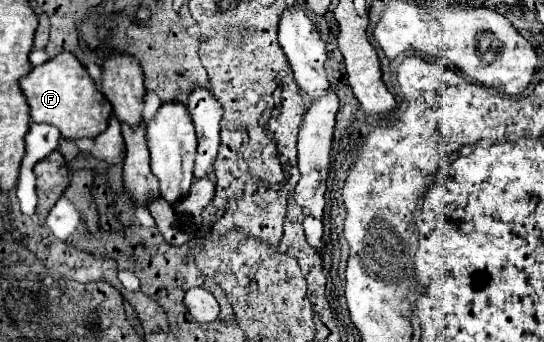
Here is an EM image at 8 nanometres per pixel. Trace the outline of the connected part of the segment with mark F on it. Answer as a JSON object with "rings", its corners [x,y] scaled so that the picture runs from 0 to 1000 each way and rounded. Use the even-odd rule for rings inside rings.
{"rings":[[[114,152],[103,170],[63,193],[37,234],[37,263],[48,281],[59,351],[70,363],[85,357],[103,368],[121,409],[176,404],[184,386],[195,380],[199,339],[206,333],[206,310],[176,263],[158,199],[129,152]]]}

